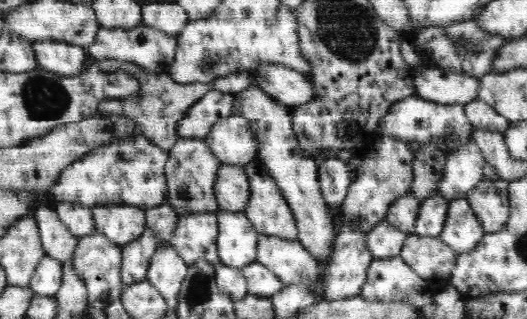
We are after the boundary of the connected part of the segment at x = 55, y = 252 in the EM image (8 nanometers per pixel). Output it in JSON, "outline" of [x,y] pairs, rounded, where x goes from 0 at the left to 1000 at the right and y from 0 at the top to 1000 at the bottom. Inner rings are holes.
{"outline":[[[70,643],[65,671],[85,799],[114,821],[135,812],[152,743],[137,734],[118,699],[102,649]]]}

